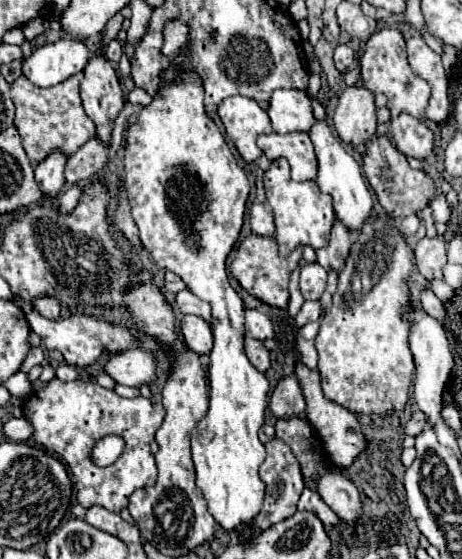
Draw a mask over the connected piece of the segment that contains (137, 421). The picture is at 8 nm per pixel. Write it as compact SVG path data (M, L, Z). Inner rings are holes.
M54 379L46 387L34 391L24 403L24 417L34 427L32 437L36 445L44 447L52 455L58 455L58 459L62 459L72 473L76 501L86 509L100 505L114 513L120 513L120 509L128 505L128 497L134 489L154 485L156 463L150 453L150 443L154 441L154 433L162 425L164 415L166 411L158 393L152 397L138 395L134 399L124 399L112 389L84 381L64 383ZM106 435L122 437L126 447L110 467L98 467L92 461L92 449Z

